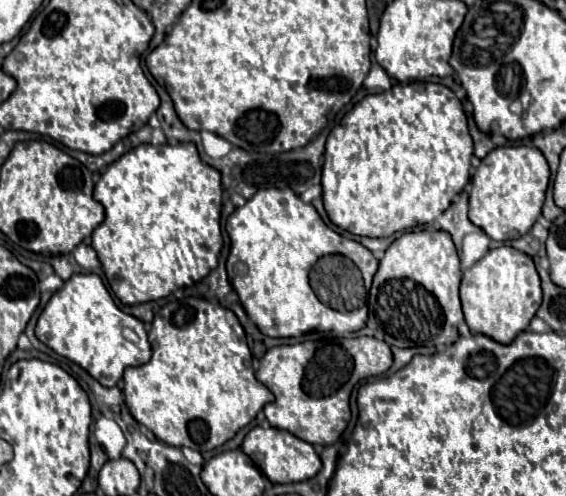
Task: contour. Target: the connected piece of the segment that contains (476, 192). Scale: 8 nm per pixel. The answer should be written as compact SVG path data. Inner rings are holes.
M496 147L476 169L470 191L470 221L496 241L526 235L536 223L550 179L544 155L536 147Z

